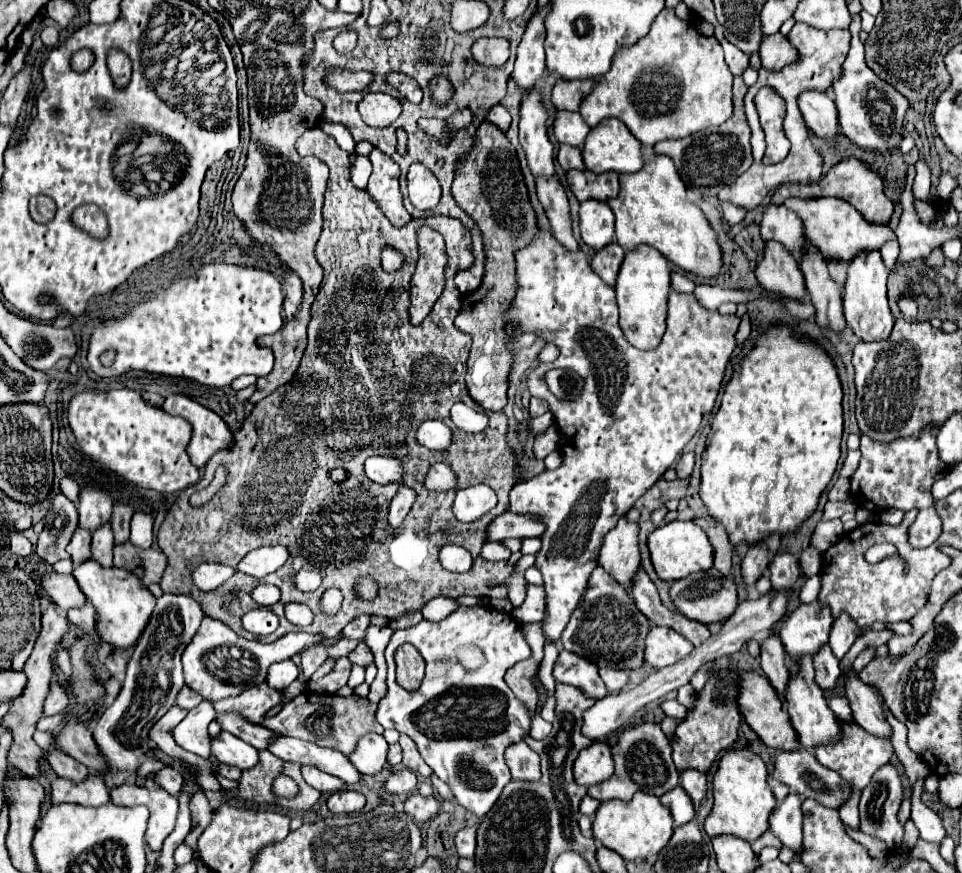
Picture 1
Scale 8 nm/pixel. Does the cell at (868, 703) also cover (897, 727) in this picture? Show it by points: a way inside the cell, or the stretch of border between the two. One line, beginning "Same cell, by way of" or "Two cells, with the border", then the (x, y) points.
Two cells, with the border (871, 685), (872, 690), (878, 695), (882, 703), (886, 720), (892, 727), (893, 736), (890, 740)

